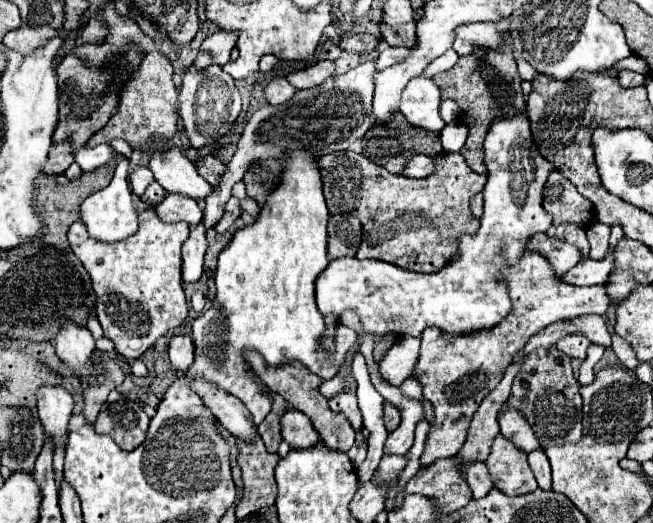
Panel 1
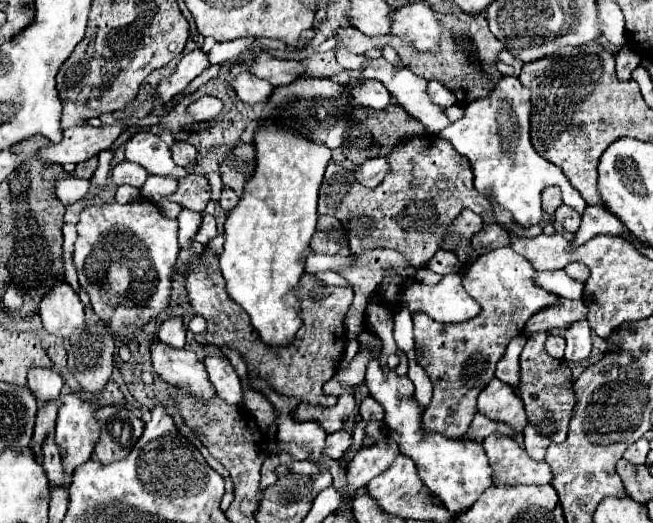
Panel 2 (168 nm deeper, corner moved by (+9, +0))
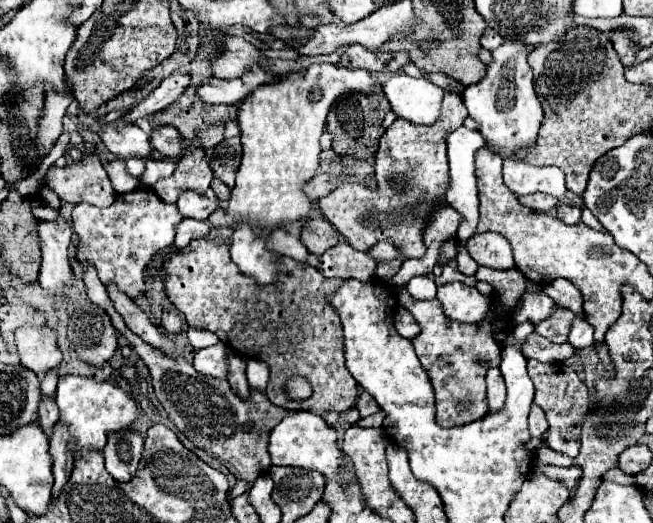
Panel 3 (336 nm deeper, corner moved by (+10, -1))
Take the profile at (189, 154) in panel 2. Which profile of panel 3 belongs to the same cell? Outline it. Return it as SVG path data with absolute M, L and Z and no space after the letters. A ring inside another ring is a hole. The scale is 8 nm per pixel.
M170 125L156 127L152 131L152 145L162 157L168 157L168 159L180 159L184 153L182 137L180 137L178 129L174 129Z

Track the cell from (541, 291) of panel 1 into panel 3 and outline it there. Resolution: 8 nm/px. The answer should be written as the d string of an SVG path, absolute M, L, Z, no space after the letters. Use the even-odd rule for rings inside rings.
M400 289L398 303L406 307L420 325L420 333L418 337L412 339L412 345L436 393L436 423L440 427L458 427L482 419L488 413L488 405L484 401L486 397L484 377L490 367L500 365L502 345L498 343L496 335L500 331L508 331L508 327L514 327L512 311L504 309L504 305L494 295L488 317L484 317L478 323L458 323L444 319L444 313L436 299L412 301L408 291Z

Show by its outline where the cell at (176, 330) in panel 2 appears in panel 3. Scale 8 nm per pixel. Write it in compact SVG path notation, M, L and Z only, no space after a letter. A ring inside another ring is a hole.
M164 313L162 315L162 327L168 333L180 333L182 331L182 319L176 313Z

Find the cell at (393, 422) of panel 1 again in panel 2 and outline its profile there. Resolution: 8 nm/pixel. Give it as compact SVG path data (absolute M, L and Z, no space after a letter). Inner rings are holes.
M367 396L367 398L361 402L359 412L361 412L361 418L363 418L365 422L369 422L369 420L383 420L383 416L385 416L381 404L377 404L377 400L373 400L371 396Z

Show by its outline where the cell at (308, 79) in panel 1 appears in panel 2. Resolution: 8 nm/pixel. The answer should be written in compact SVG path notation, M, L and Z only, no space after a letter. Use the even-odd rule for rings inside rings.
M261 52L249 68L249 72L253 76L271 82L275 88L291 84L297 76L303 74L303 70L305 68L295 60L279 60L271 54L265 54L265 52Z

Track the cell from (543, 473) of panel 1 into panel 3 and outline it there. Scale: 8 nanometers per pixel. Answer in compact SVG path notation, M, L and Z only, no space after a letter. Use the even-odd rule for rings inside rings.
M532 405L532 411L530 411L530 435L532 437L542 437L546 429L548 429L548 423L546 423L544 411L538 405Z

